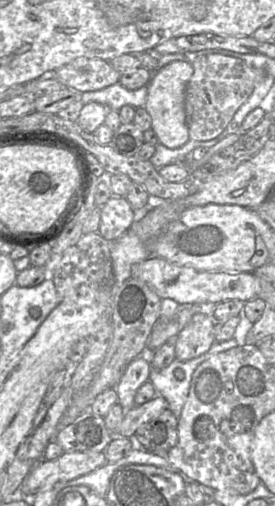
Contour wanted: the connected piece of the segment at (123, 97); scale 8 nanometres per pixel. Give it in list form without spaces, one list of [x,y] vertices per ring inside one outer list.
[[[115,83],[101,90],[81,93],[79,100],[83,104],[97,102],[109,110],[119,111],[125,105],[131,105],[134,108],[144,107],[147,94],[147,85],[137,90],[128,90],[121,84]]]

